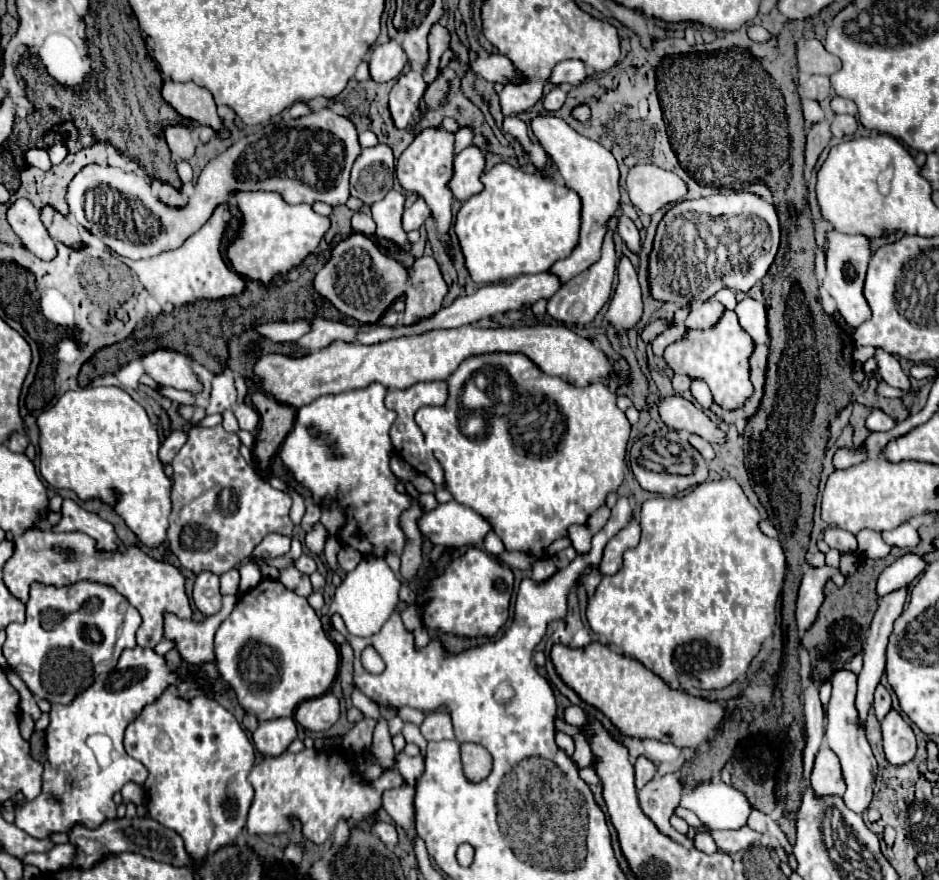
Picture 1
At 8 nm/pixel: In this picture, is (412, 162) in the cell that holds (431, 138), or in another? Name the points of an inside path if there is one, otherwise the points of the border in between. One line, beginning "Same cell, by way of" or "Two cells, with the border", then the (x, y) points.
Same cell, by way of (420, 163)

